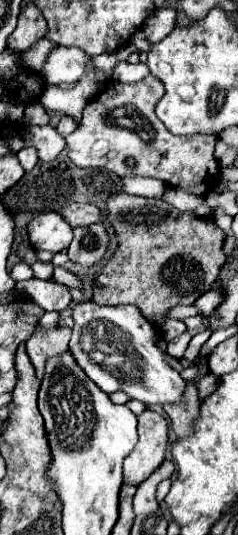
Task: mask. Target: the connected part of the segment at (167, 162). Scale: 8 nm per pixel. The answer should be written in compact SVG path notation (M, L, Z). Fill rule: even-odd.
M152 75L138 83L108 81L106 87L84 107L82 123L66 137L66 151L76 167L106 169L116 175L142 175L154 177L170 187L204 195L212 189L220 177L220 165L214 159L214 135L190 135L176 137L156 117L154 107L164 95L164 85ZM128 159L136 161L136 167L128 167Z

